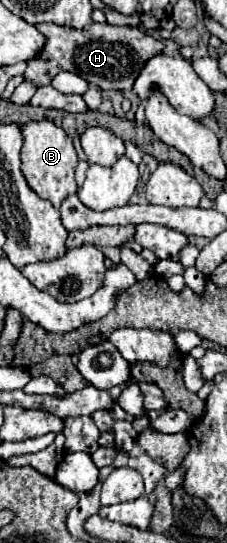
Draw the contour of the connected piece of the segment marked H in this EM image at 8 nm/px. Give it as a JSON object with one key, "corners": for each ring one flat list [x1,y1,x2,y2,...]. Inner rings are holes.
{"corners":[[39,23,35,27,45,35,45,45,33,59,29,59,25,79,33,81,37,87,49,85,61,71,71,71,81,75,91,85,97,85,99,89,125,91,133,87,133,81,143,69,143,63,163,49,161,41,155,41,135,27,113,27,109,23,93,23,85,31,61,27,55,23]]}

